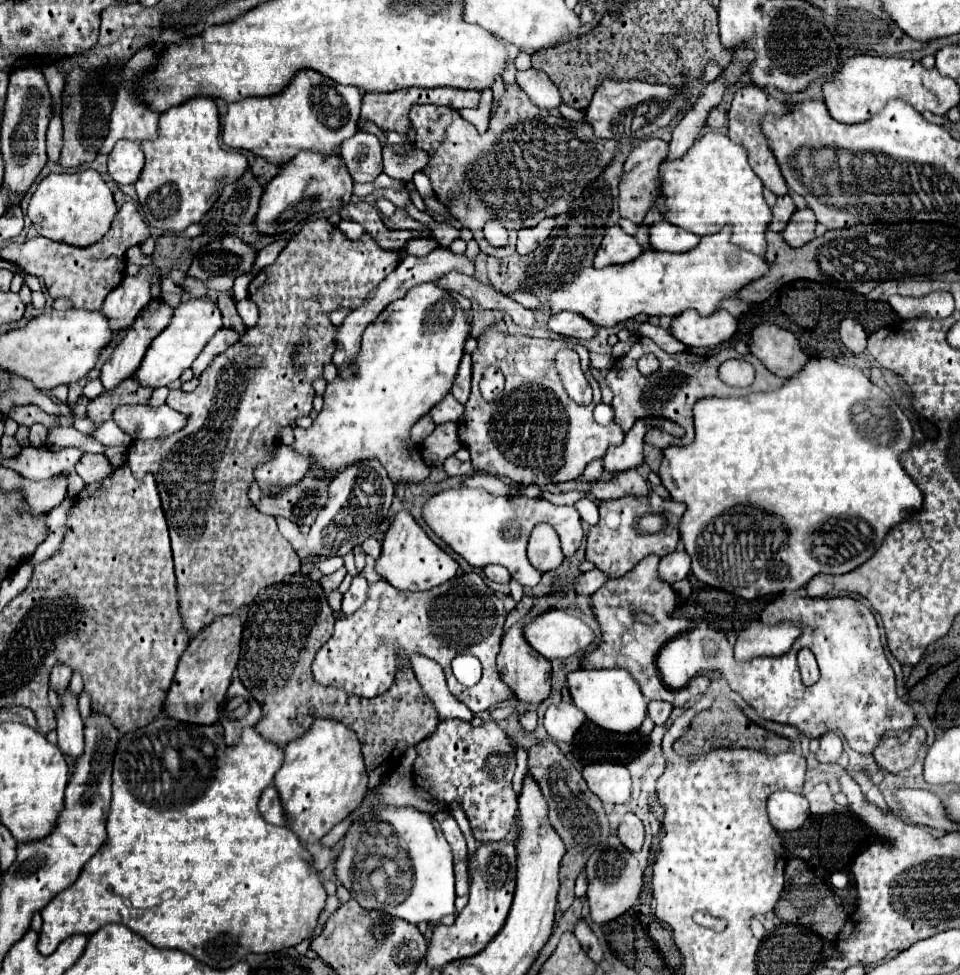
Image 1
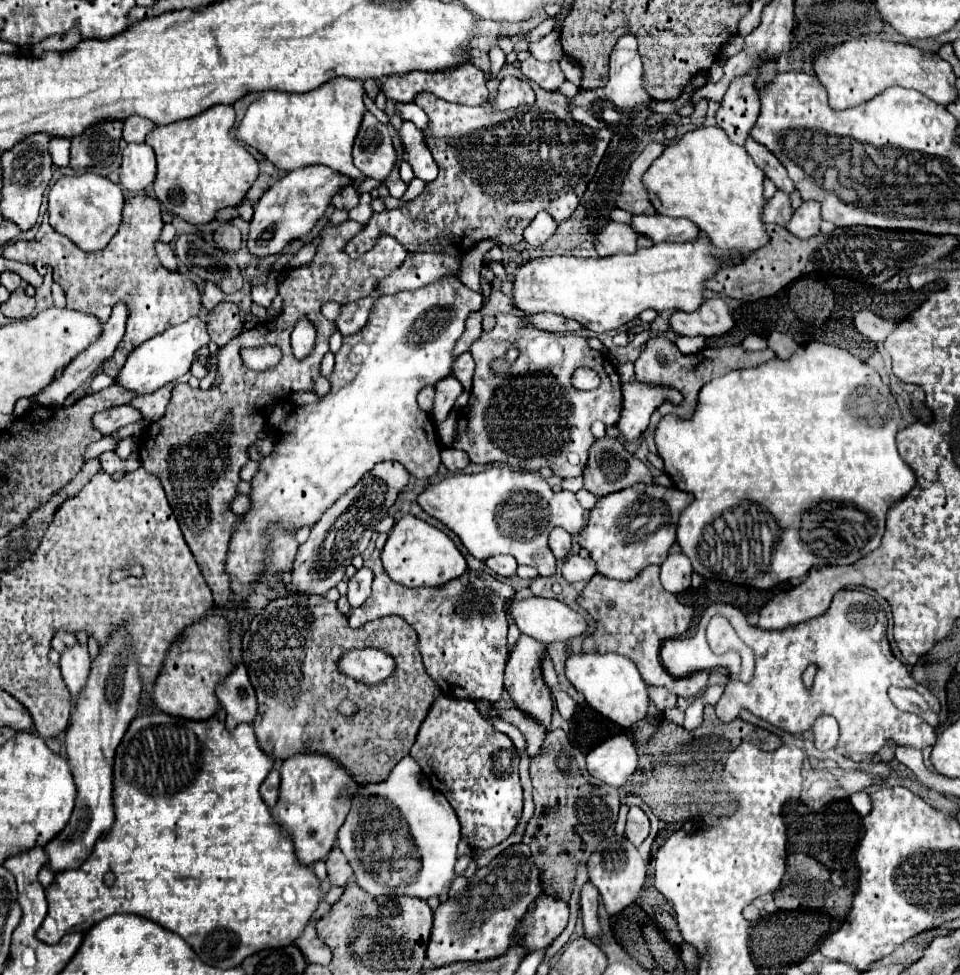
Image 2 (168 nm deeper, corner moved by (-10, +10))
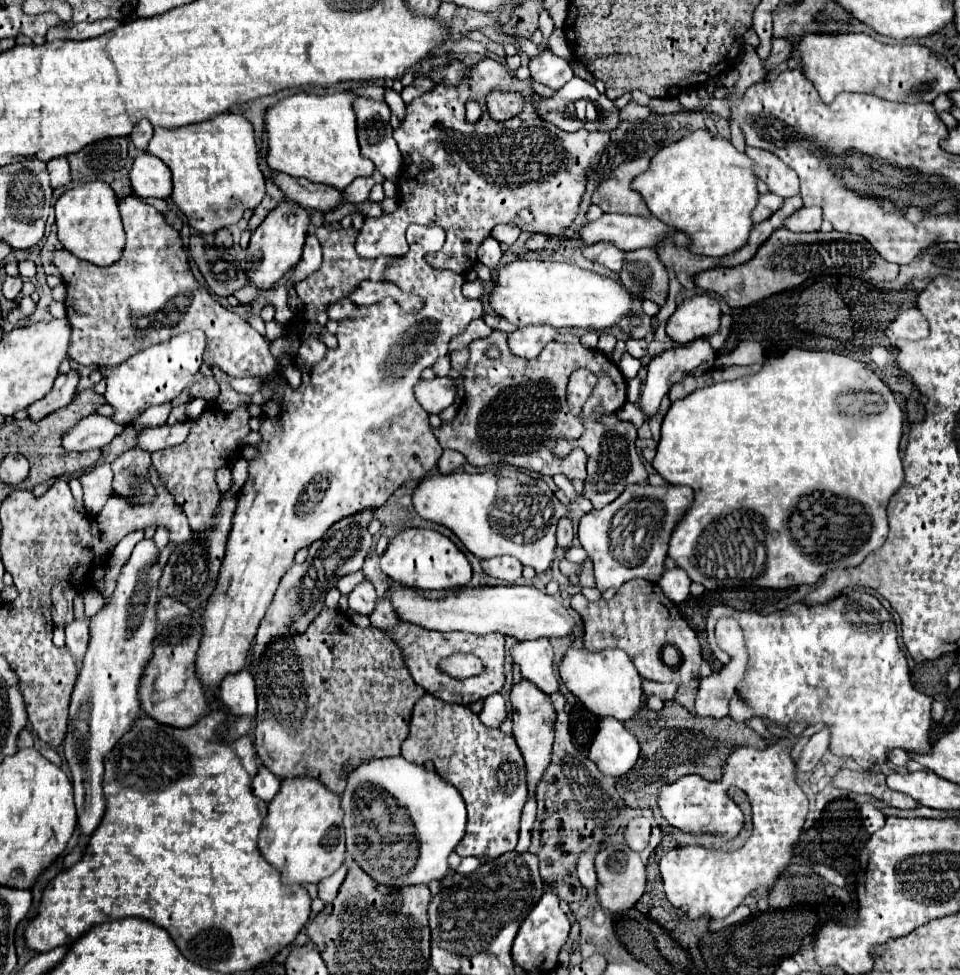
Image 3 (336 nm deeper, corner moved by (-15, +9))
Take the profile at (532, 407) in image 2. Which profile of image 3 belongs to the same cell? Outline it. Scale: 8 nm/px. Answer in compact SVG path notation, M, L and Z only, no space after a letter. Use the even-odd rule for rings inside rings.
M493 330L491 336L487 336L487 338L473 340L469 344L469 352L471 352L471 362L467 366L467 372L463 372L467 396L465 396L457 416L451 422L443 422L443 426L439 430L433 430L435 436L439 438L439 444L443 448L459 450L461 454L467 456L467 462L473 466L489 466L489 464L505 462L505 464L513 464L517 468L537 472L537 474L549 474L549 476L565 474L567 478L585 480L587 458L585 458L583 448L575 448L565 458L559 458L557 454L553 454L553 444L559 438L577 440L583 436L583 430L585 430L583 420L579 416L575 416L567 406L567 398L565 398L567 380L573 374L573 370L577 370L577 368L587 368L587 370L595 372L599 376L599 382L597 382L593 394L589 396L589 400L585 402L581 416L591 416L597 408L601 408L603 414L615 414L627 402L627 380L619 372L617 364L613 360L609 360L605 354L601 354L599 350L589 350L581 344L565 344L565 342L549 342L535 360L525 360L525 358L511 354L511 350L507 346L507 334L501 330ZM491 344L497 344L501 350L501 356L497 360L491 360L485 356L487 346L491 346Z

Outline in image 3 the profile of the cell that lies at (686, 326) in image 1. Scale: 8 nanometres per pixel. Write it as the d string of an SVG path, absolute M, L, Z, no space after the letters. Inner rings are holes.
M701 294L677 306L667 320L667 334L679 344L689 344L697 338L713 336L719 330L719 322L719 302L709 294Z

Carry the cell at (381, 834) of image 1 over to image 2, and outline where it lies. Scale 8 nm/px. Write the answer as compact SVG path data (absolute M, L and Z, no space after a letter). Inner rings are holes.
M404 757L386 781L358 787L350 813L338 831L338 847L352 865L356 883L374 897L440 897L454 877L460 821L446 797L422 787L420 779L418 763Z

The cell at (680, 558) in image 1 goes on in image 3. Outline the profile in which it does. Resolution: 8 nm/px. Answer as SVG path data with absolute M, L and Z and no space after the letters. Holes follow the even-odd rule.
M675 566L675 568L671 568L671 570L665 570L665 574L663 574L661 580L659 580L659 586L661 586L661 590L665 592L665 596L667 596L671 602L679 604L679 602L683 602L683 600L689 596L691 580L689 580L689 576L685 574L685 570L681 570L679 566Z

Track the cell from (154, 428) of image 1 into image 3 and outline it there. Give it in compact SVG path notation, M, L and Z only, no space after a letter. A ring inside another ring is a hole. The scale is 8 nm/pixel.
M89 414L87 418L83 418L79 424L75 424L75 428L71 428L65 434L63 446L67 446L67 450L75 450L75 452L103 448L115 436L119 436L123 432L123 428L125 428L123 424L111 420L109 416Z

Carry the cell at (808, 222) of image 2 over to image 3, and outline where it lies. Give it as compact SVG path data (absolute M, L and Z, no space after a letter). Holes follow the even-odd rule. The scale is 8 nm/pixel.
M819 206L801 208L791 218L787 218L785 228L791 232L817 232L821 228L821 210Z

